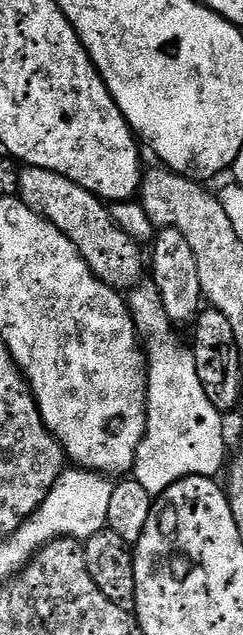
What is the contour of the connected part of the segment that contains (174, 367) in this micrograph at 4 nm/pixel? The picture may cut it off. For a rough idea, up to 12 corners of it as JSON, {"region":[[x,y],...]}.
{"region":[[157,294],[131,304],[147,350],[145,437],[150,494],[216,477],[223,414],[207,398]]}

